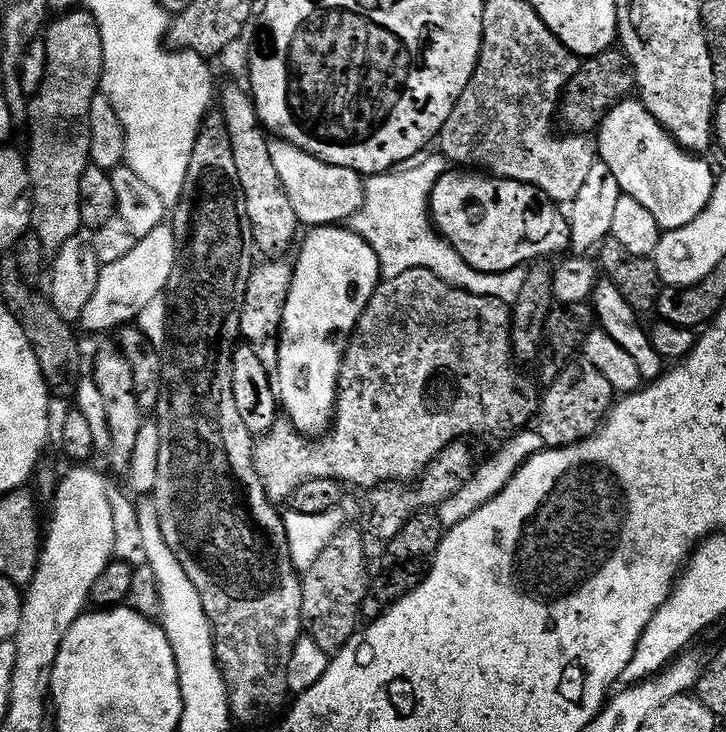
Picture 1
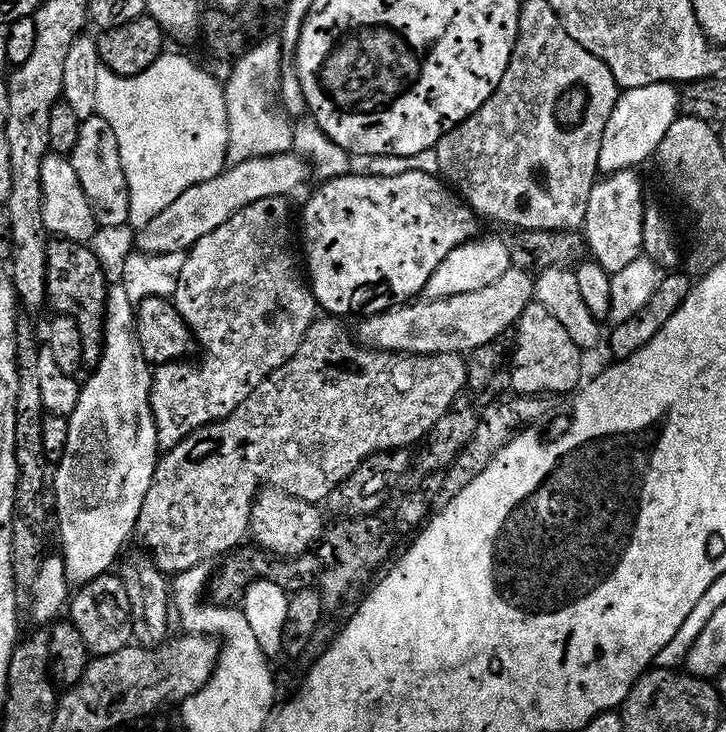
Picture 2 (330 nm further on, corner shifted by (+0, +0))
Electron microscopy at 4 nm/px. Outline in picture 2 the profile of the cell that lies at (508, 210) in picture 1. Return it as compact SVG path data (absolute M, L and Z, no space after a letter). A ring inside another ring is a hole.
M403 172L397 176L376 176L376 250L384 250L396 276L400 278L402 306L415 301L430 282L434 270L454 250L477 239L481 221L471 208L462 203L461 197L439 175L432 172Z

